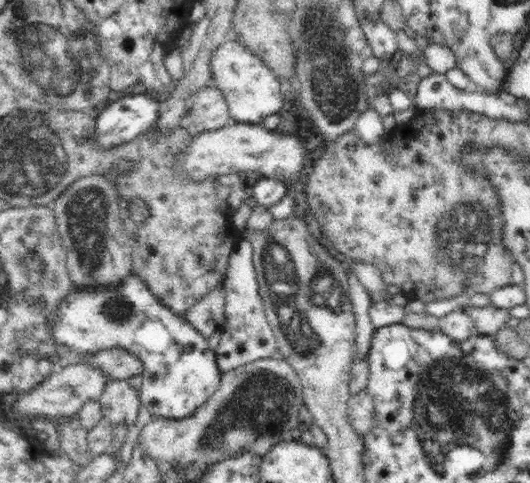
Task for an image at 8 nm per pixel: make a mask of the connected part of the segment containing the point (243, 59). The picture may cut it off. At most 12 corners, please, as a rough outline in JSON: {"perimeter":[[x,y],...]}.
{"perimeter":[[238,39],[216,48],[211,76],[233,122],[279,114],[284,82]]}

